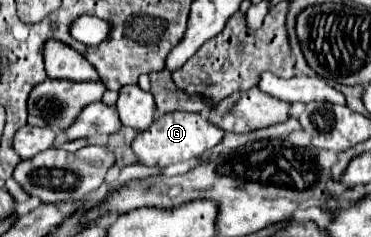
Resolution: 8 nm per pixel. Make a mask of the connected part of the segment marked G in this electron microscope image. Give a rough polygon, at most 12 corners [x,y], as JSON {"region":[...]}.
{"region":[[165,113],[131,149],[143,165],[203,155],[223,131],[199,113]]}

